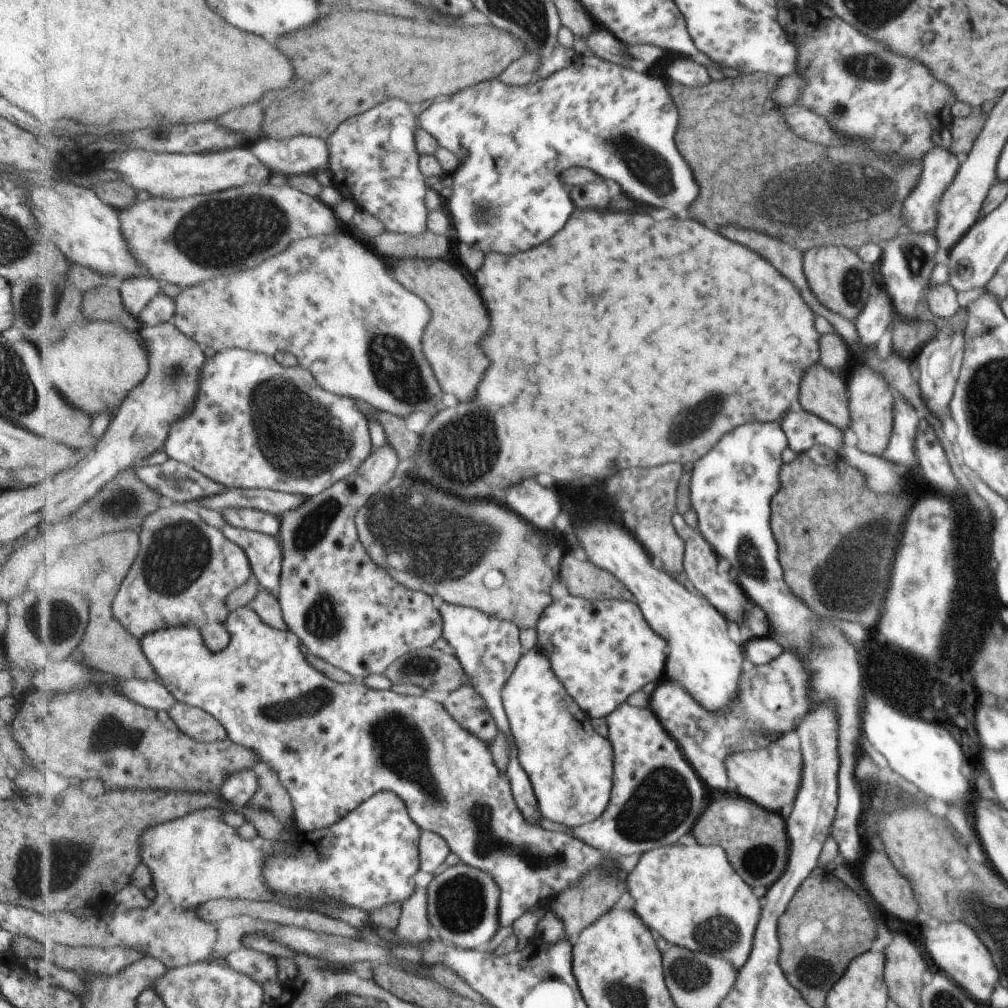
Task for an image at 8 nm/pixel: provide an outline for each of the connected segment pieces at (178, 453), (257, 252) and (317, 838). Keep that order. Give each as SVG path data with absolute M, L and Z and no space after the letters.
M221 350L203 366L203 380L199 398L191 412L179 422L173 422L164 450L170 459L183 462L204 476L225 487L245 489L281 490L283 480L295 484L299 492L319 495L337 482L357 473L372 456L373 438L371 424L363 409L353 398L337 396L324 390L313 374L301 366L285 368L267 354L247 350Z
M265 184L245 185L208 195L172 199L143 197L126 209L117 210L122 231L128 239L130 250L138 262L158 281L178 285L181 289L208 281L219 274L233 274L263 264L273 254L289 248L297 239L321 235L336 235L345 228L338 216L321 199L307 195L291 186Z
M384 792L381 794L375 794L373 798L361 804L356 810L349 812L347 817L341 821L337 821L332 827L327 829L320 829L313 833L299 832L295 835L297 844L300 846L301 852L295 857L293 855L278 855L268 861L264 874L268 885L278 894L280 902L286 907L295 907L296 909L309 909L306 906L306 902L311 897L329 897L336 901L342 902L342 905L349 905L359 907L370 912L375 909L380 909L382 906L398 903L399 901L405 902L415 892L417 886L415 885L415 874L420 868L420 838L422 837L422 830L420 826L411 818L408 812L408 807L405 805L403 799L399 798L395 792Z

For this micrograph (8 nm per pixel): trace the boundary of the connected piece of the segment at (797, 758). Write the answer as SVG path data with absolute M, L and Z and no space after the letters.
M785 733L785 738L781 736L781 742L775 741L771 746L733 753L727 758L726 767L729 778L733 781L735 794L748 798L769 812L777 812L781 806L794 802L800 785L802 754L799 752L797 736Z

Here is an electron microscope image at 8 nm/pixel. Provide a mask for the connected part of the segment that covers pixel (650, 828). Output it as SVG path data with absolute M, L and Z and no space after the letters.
M629 704L619 706L606 718L609 737L615 754L615 774L612 800L608 809L597 820L570 828L569 834L583 842L617 856L644 854L653 849L677 844L685 834L690 834L708 803L705 783L684 755L680 743L668 733L656 713L647 708Z

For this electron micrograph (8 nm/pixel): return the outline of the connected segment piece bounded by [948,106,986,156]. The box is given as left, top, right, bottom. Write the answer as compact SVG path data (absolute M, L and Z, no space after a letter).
M980 106L972 108L971 113L965 117L953 117L948 130L952 141L949 150L955 155L960 156L962 153L968 153L971 145L981 130L986 116L980 111Z

